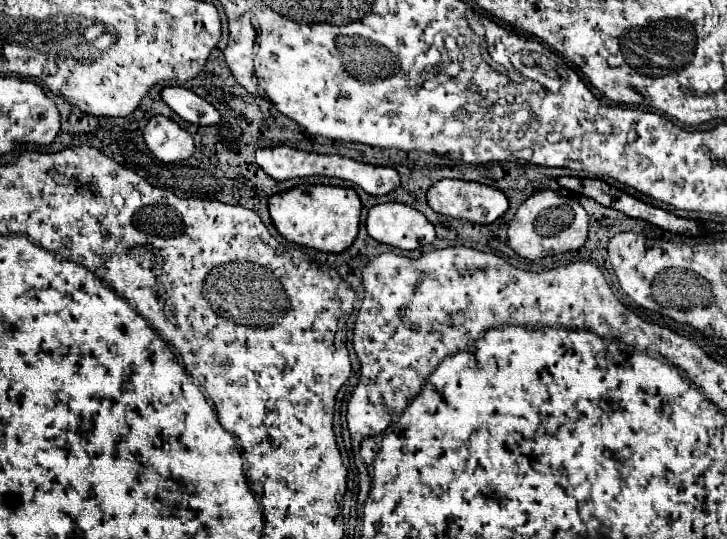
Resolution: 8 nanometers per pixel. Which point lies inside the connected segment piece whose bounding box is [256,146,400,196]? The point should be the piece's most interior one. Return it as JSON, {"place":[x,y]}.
{"place":[282,163]}

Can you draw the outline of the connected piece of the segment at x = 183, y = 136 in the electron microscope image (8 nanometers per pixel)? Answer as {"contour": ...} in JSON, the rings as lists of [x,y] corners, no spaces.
{"contour":[[[154,116],[144,128],[144,142],[160,162],[186,160],[194,154],[194,142],[186,130],[166,116]]]}

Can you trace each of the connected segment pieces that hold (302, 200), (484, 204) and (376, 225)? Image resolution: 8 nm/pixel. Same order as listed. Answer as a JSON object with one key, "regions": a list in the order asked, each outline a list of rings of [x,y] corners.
{"regions":[[[[298,186],[288,192],[274,194],[268,200],[270,218],[276,230],[288,240],[298,246],[314,248],[318,252],[332,252],[340,254],[352,246],[358,236],[360,224],[360,198],[352,188],[338,188],[338,186]]],[[[440,180],[428,190],[428,206],[444,216],[474,222],[474,224],[492,224],[508,210],[508,198],[502,190],[478,182],[464,182],[464,180]]],[[[398,202],[372,206],[366,218],[366,228],[376,242],[398,250],[416,250],[432,244],[436,238],[434,226],[422,212]]]]}

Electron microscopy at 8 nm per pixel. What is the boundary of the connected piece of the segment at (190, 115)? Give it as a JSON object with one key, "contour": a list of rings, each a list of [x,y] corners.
{"contour":[[[166,86],[162,90],[162,100],[186,122],[196,126],[212,126],[222,120],[222,114],[204,98],[182,86]]]}

